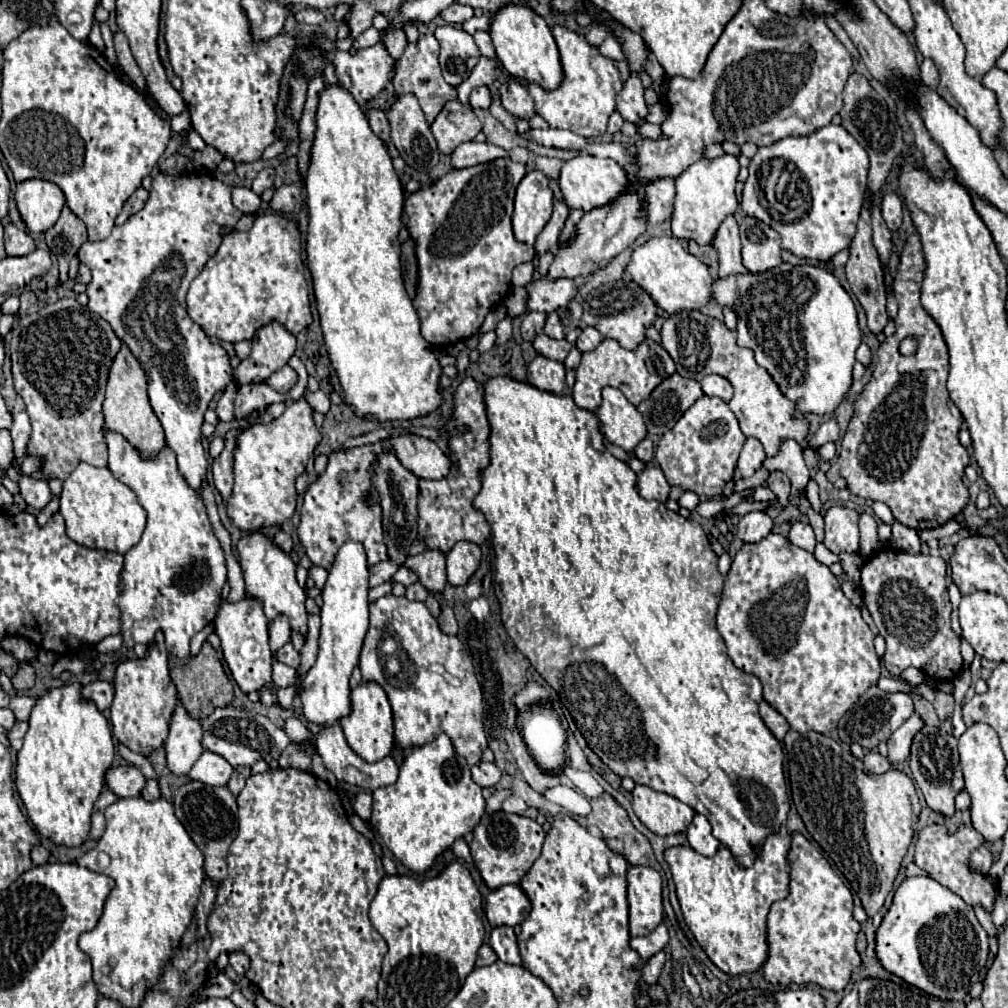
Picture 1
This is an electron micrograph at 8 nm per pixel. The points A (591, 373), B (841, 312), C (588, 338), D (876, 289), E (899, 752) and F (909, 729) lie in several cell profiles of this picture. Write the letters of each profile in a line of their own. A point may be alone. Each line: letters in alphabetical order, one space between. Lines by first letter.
A
B
C
D
E F

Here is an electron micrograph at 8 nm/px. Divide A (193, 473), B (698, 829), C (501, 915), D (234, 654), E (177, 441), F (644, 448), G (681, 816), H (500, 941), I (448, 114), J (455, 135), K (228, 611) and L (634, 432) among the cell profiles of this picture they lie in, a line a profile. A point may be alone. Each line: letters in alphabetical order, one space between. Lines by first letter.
A E
B
C
D K
F
G
H
I J
L

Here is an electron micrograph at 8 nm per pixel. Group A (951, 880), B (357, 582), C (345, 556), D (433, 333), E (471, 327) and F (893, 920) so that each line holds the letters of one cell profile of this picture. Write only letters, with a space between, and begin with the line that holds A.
A
B C
D E
F

